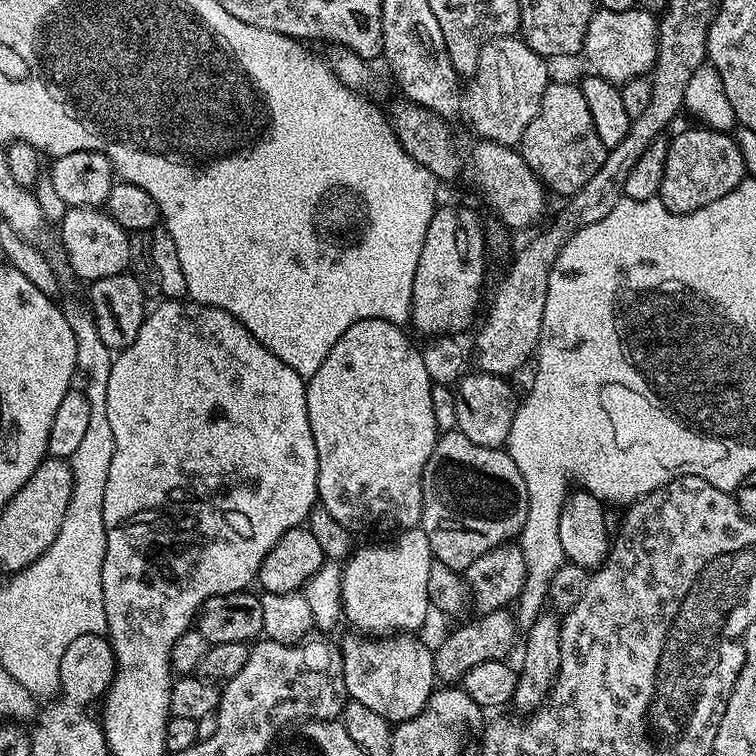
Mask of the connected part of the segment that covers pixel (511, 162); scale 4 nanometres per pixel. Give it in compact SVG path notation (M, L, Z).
M481 139L480 145L472 152L472 164L476 167L476 188L484 200L497 212L498 220L506 229L528 228L540 220L544 212L546 189L543 182L526 166L519 151L507 144L495 144L492 140Z

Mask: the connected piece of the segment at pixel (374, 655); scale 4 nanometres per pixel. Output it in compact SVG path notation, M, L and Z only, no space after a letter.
M388 634L383 638L352 635L356 636L348 636L342 643L349 697L362 702L362 706L370 706L393 726L417 716L438 684L433 649L415 640L417 637L412 634Z

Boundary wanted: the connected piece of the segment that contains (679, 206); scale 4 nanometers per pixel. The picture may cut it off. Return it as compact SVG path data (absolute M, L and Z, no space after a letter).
M695 126L668 140L666 170L662 174L659 200L672 212L681 214L702 210L710 202L718 202L746 178L739 146L728 132Z

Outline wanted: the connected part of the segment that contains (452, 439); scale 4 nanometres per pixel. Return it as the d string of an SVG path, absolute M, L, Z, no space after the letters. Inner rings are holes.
M458 430L443 433L437 439L430 454L430 462L426 462L426 470L422 474L420 485L422 518L419 527L423 528L430 542L433 557L451 568L466 570L470 562L482 558L482 554L515 541L526 522L528 513L526 482L522 482L522 474L518 466L514 466L514 458L508 455L504 448L478 446L478 442L470 442L470 438L466 438L466 434Z

